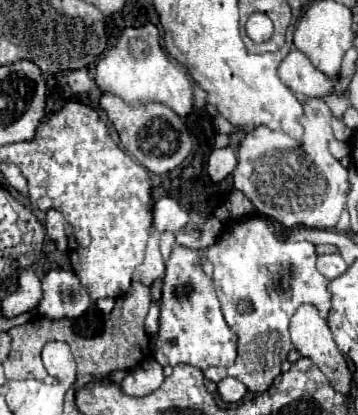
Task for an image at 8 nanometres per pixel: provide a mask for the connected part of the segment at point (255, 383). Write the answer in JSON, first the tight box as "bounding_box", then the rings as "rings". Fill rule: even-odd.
{"bounding_box":[206,216,332,392],"rings":[[[248,216],[236,222],[230,222],[224,226],[222,236],[216,240],[216,244],[212,244],[210,248],[206,248],[206,258],[214,264],[214,286],[216,286],[216,294],[220,298],[222,304],[222,312],[224,318],[228,322],[228,326],[238,334],[238,358],[234,362],[234,366],[230,368],[208,368],[206,380],[210,382],[220,382],[226,376],[234,376],[238,380],[242,380],[246,384],[246,388],[250,392],[264,392],[272,386],[274,378],[280,376],[280,364],[287,359],[288,352],[295,349],[292,344],[292,334],[290,334],[290,326],[292,326],[292,314],[296,312],[296,308],[300,304],[314,304],[320,312],[322,318],[328,316],[330,308],[332,308],[332,294],[328,290],[330,280],[324,278],[318,270],[316,270],[316,248],[310,242],[288,242],[282,240],[278,236],[274,236],[274,232],[268,228],[268,222],[262,216]],[[242,300],[252,302],[252,312],[238,312],[238,304]]]}

